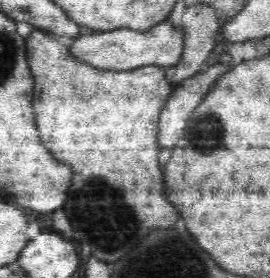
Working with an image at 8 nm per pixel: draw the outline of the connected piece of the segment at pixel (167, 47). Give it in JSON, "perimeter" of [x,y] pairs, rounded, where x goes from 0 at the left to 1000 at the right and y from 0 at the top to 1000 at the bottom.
{"perimeter":[[[622,68],[537,112],[452,101],[319,122],[259,144],[259,180],[304,227],[322,223],[370,248],[426,255],[489,252],[548,234],[644,237],[670,219],[674,180],[685,173],[681,101],[670,86],[637,86]]]}

